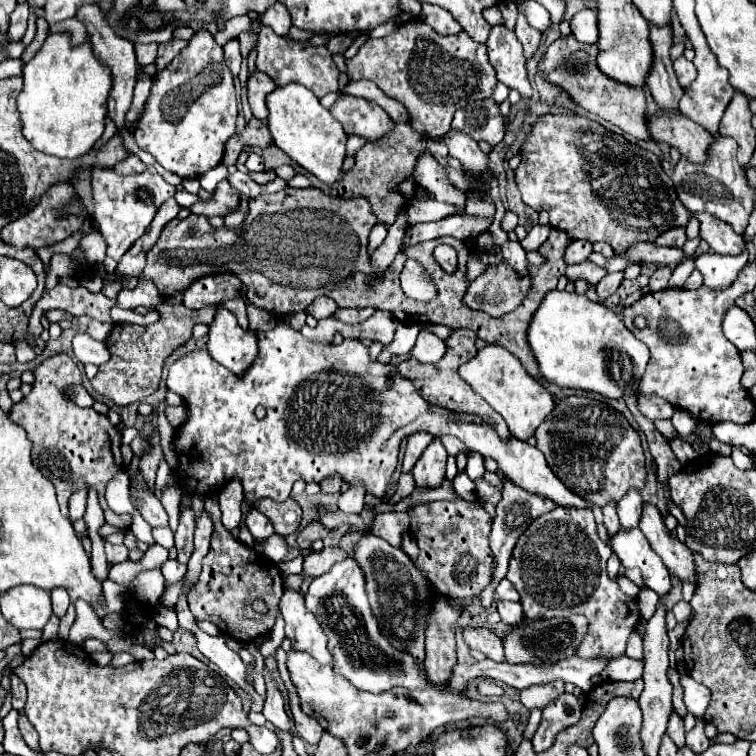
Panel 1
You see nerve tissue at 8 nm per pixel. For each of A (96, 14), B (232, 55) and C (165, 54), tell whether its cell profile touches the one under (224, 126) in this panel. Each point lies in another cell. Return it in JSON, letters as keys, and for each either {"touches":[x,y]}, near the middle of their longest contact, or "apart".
{"A":{"touches":[134,138]},"B":{"touches":[226,64]},"C":{"touches":[174,57]}}

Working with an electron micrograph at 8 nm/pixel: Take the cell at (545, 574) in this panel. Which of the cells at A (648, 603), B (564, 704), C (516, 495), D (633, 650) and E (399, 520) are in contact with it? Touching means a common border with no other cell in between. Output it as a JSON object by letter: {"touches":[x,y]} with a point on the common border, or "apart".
{"A":{"touches":[638,610]},"B":"apart","C":{"touches":[521,534]},"D":{"touches":[627,640]},"E":"apart"}

